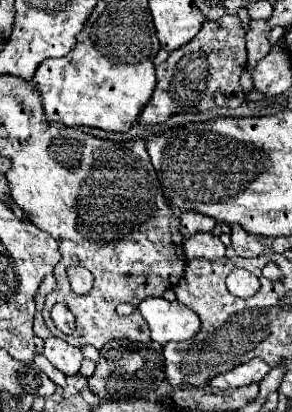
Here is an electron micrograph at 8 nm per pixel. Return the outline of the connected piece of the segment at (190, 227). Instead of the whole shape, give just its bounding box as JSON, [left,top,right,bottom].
[180,210,216,236]

